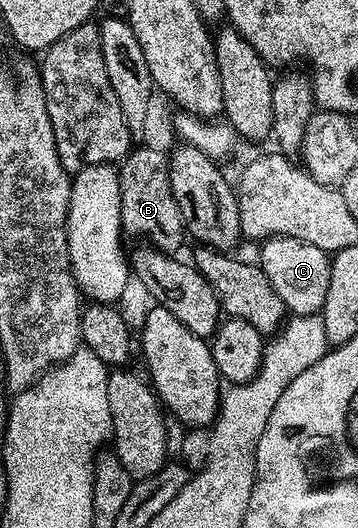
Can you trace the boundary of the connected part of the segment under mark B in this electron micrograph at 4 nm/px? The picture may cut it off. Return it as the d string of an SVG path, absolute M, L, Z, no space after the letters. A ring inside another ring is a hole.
M133 148L123 161L119 162L120 175L120 227L125 234L141 237L141 242L161 253L175 254L176 248L186 241L184 220L174 203L170 191L169 154L160 149Z

